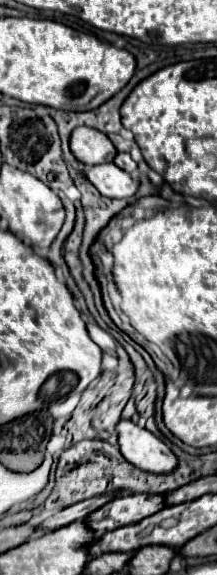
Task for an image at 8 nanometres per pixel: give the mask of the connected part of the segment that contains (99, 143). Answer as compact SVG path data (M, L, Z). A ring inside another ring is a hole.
M91 127L73 129L69 147L71 147L71 153L87 167L99 165L99 163L111 163L113 157L117 155L117 149L109 141L109 137Z

